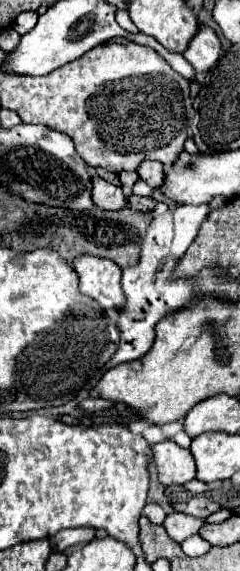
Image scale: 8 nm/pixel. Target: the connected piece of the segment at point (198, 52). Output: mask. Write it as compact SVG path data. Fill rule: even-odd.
M199 24L197 34L195 34L195 38L191 38L183 56L195 68L195 72L199 76L203 76L217 62L219 52L221 52L221 42L219 42L215 30L205 24Z

